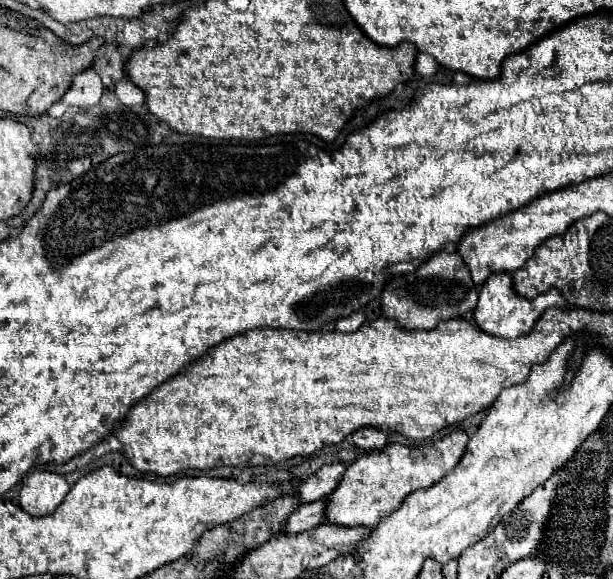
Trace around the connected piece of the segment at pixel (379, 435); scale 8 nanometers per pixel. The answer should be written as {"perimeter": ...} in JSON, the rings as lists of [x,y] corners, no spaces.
{"perimeter":[[[364,427],[352,433],[352,439],[356,443],[356,447],[364,449],[364,451],[374,451],[386,445],[386,433],[382,429],[374,429],[374,427]]]}

